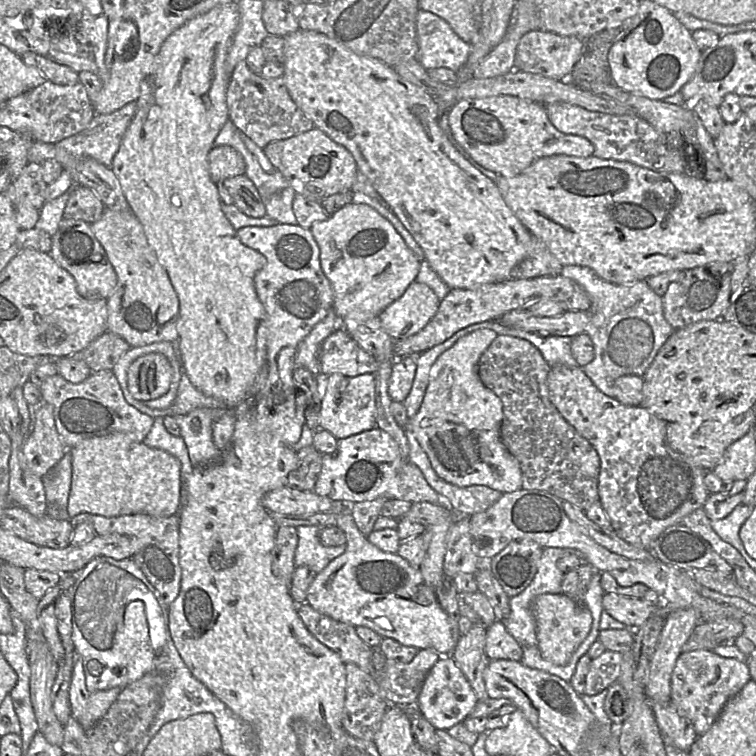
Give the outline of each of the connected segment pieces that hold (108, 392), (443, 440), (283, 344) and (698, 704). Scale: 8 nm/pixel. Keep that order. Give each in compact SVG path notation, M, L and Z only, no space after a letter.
M112 370L92 372L81 383L71 383L60 374L48 377L41 385L42 399L53 407L56 428L68 449L85 439L123 432L137 441L144 442L150 432L153 417L130 405Z
M490 329L475 330L439 355L430 369L421 406L404 429L413 433L437 475L446 482L459 487L484 485L511 493L522 489L522 472L501 441L502 401L484 386L476 372L481 355L497 336Z
M277 224L270 227L243 227L237 230L237 235L244 245L266 258L265 266L254 277L254 285L267 316L268 377L263 388L255 396L251 419L257 429L268 429L282 443L293 447L299 441L305 425L304 410L307 404L304 393L295 389L292 376L295 368L294 359L302 340L333 309L333 290L321 269L320 249L309 229L298 224Z
M712 649L683 652L672 673L671 703L680 715L693 724L697 735L701 736L711 728L727 701L750 680L750 671L744 662L719 656Z

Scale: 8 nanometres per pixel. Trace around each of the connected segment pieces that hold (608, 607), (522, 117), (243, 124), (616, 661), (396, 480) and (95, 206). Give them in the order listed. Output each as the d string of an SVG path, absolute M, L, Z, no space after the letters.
M604 593L603 608L626 628L635 630L655 614L659 604L650 604L640 598L625 597L614 593Z
M511 95L464 99L448 109L448 124L455 141L480 166L502 177L514 177L542 157L565 155L589 157L594 154L593 145L584 137L563 134L550 122L545 105Z
M246 60L240 61L230 75L227 105L229 120L262 149L274 141L315 128L311 119L292 100L283 77L264 79L251 71Z
M611 650L592 659L585 679L585 694L597 695L617 682L622 662L623 654Z
M371 430L338 440L333 454L322 455L322 468L313 491L336 501L362 502L377 498L444 504L418 466L401 455L397 442L385 431Z
M78 185L70 194L64 209L64 218L83 220L92 224L99 220L106 207L88 187Z

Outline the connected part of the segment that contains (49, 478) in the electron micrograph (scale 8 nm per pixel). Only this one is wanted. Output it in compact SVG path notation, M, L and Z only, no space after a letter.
M67 450L63 458L42 477L42 480L46 506L55 505L61 510L67 510L72 483L71 451Z

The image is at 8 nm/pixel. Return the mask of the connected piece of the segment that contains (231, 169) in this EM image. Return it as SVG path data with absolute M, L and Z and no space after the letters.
M214 146L208 153L208 165L222 204L232 205L234 200L225 188L224 181L245 174L246 165L243 157L230 146Z

